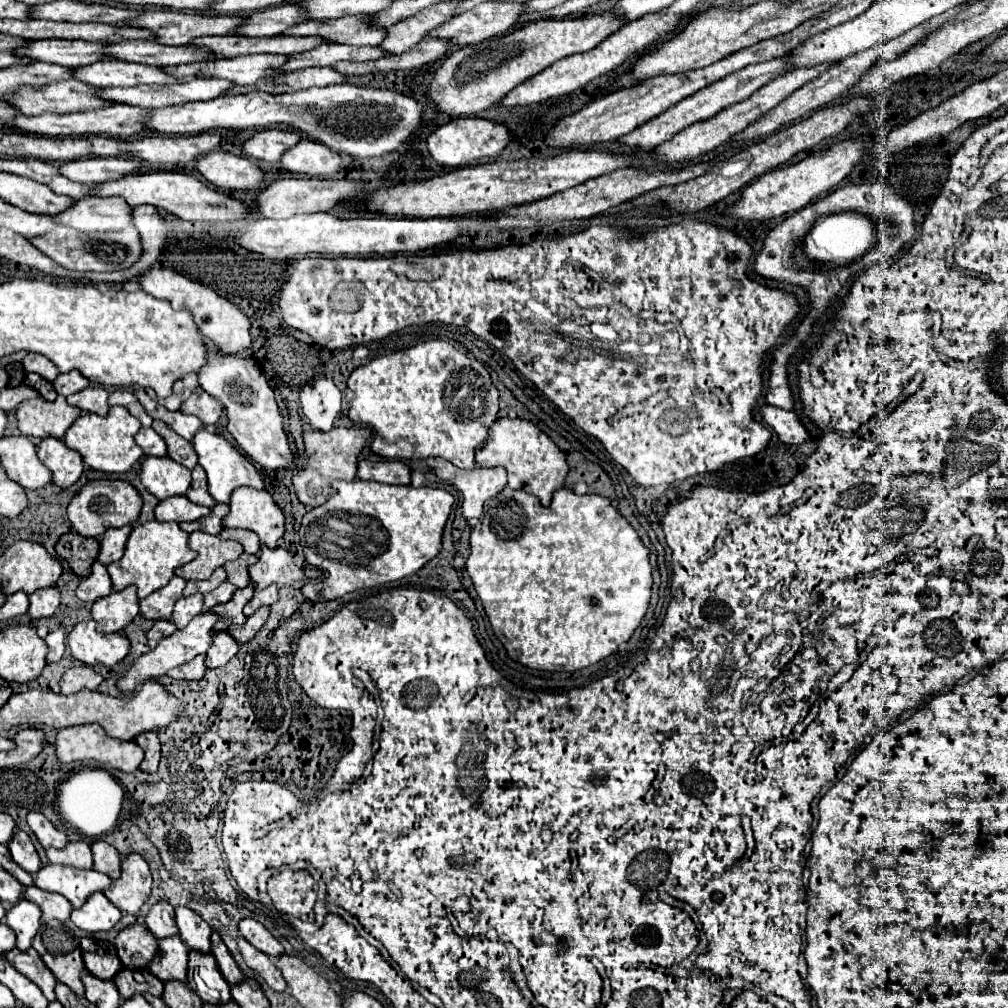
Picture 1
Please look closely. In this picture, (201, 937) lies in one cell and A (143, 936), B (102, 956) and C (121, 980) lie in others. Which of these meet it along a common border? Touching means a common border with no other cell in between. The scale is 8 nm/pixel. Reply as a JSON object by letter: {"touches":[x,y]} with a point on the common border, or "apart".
{"A":"apart","B":"apart","C":"apart"}

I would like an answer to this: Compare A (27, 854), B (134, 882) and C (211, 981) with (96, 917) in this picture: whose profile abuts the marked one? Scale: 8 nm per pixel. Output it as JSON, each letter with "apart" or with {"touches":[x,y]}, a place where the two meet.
{"A":"apart","B":{"touches":[112,903]},"C":"apart"}

